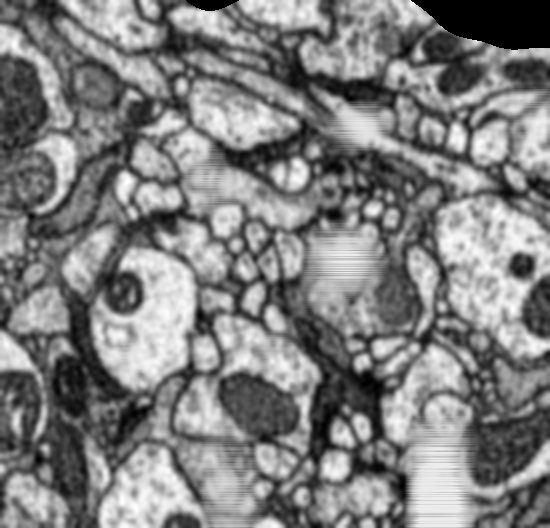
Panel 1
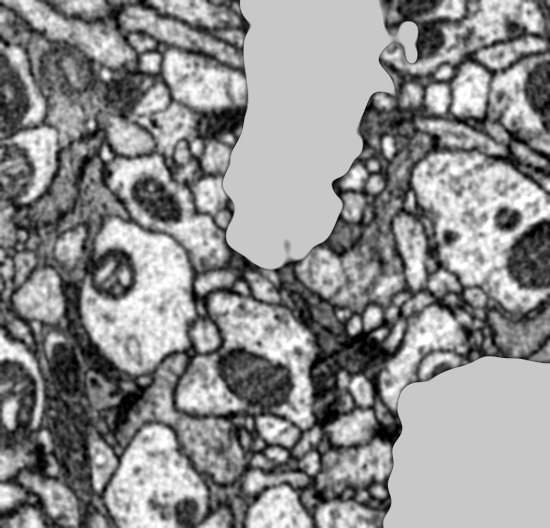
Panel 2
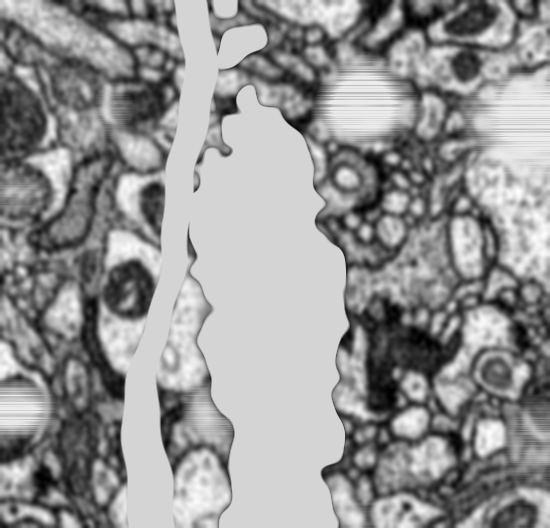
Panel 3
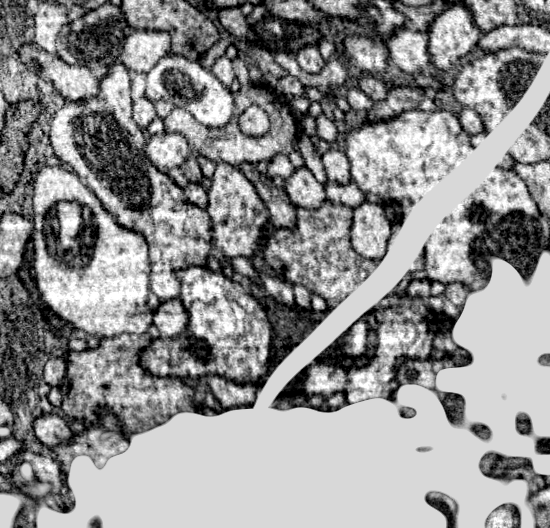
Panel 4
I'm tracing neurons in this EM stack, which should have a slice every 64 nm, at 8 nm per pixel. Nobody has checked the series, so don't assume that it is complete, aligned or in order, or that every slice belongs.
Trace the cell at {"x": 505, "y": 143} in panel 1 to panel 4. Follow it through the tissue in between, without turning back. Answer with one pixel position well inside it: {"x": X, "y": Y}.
{"x": 454, "y": 35}

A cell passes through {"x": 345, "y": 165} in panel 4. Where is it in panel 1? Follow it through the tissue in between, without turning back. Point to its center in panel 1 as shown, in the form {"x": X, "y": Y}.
{"x": 391, "y": 220}

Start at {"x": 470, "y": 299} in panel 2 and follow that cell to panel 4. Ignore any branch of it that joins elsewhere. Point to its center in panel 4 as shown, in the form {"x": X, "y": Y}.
{"x": 458, "y": 294}

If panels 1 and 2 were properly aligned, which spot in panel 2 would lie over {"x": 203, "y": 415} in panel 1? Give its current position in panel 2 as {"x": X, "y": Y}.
{"x": 201, "y": 391}

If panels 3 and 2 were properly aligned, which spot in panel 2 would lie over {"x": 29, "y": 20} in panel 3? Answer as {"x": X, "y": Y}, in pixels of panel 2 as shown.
{"x": 17, "y": 3}

